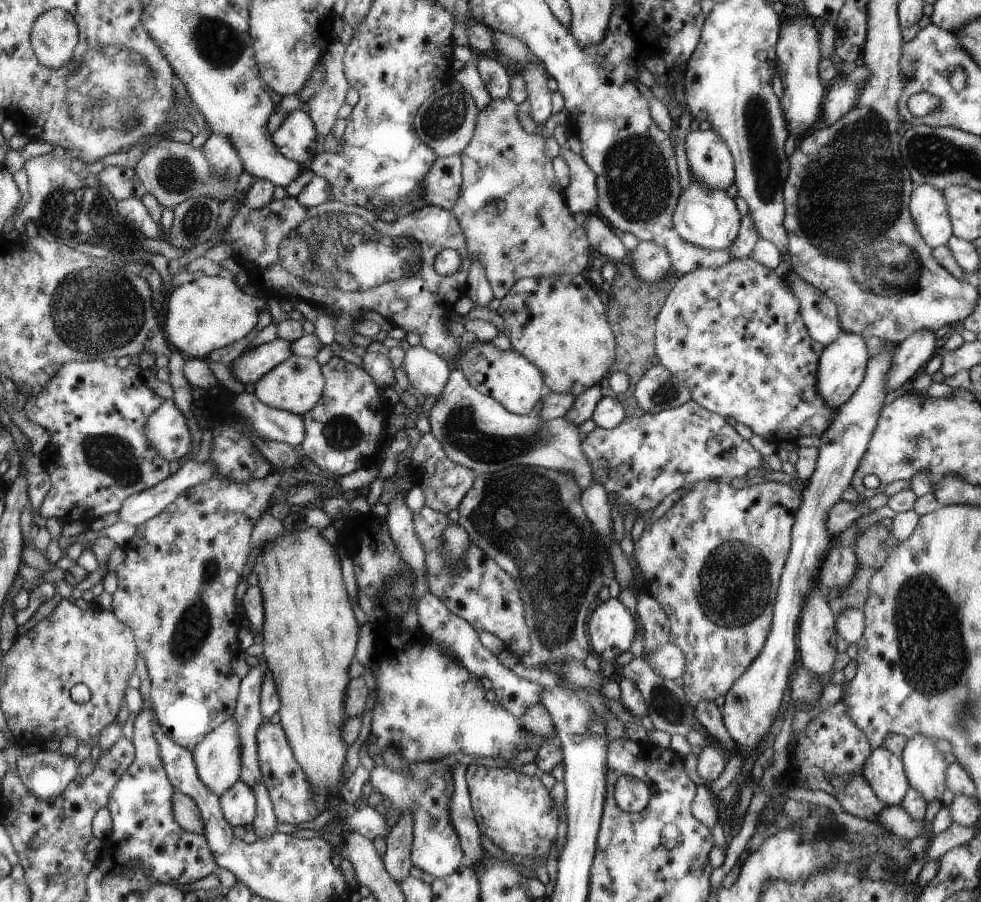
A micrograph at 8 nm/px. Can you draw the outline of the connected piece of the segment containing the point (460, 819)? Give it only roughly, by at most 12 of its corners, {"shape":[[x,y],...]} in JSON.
{"shape":[[455,763],[449,822],[463,865],[482,861],[478,826],[466,785],[466,766]]}

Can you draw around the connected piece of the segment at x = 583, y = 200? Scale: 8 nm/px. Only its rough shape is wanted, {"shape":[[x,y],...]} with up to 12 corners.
{"shape":[[561,150],[572,213],[595,212],[597,175],[581,154]]}

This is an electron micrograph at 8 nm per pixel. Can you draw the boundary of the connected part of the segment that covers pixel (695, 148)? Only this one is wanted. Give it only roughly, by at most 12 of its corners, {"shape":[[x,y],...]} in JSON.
{"shape":[[690,130],[684,152],[693,179],[711,190],[733,182],[726,142]]}

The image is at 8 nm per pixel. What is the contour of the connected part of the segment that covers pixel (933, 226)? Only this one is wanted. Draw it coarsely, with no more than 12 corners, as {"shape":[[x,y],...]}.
{"shape":[[930,183],[910,194],[910,215],[932,249],[952,235],[946,200]]}

